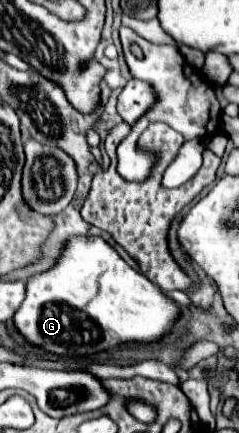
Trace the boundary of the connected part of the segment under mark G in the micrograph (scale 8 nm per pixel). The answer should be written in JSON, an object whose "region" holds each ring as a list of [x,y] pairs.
{"region":[[[70,237],[56,263],[42,273],[34,273],[26,281],[26,299],[16,313],[16,329],[32,343],[56,355],[92,355],[124,341],[156,341],[170,333],[178,307],[164,295],[160,287],[150,283],[142,273],[134,271],[118,251],[102,237]]]}

